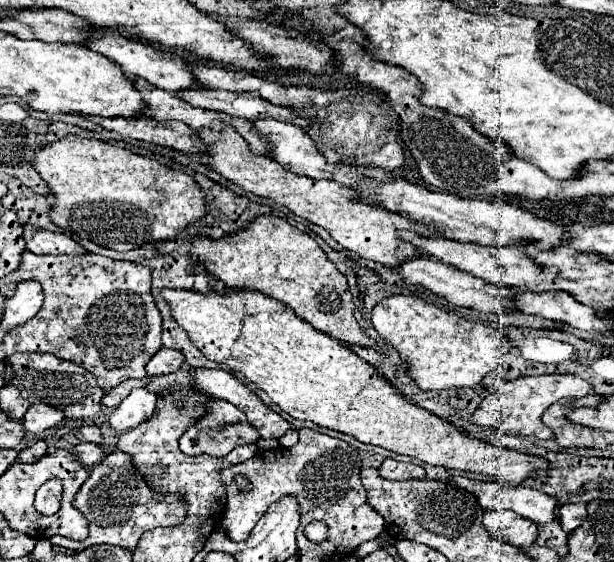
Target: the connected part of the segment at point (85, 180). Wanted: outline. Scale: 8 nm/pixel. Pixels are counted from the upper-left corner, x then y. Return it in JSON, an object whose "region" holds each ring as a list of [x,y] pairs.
{"region":[[[79,136],[55,140],[35,152],[33,164],[57,198],[49,214],[51,222],[79,238],[91,240],[99,246],[109,246],[117,252],[133,250],[137,246],[143,246],[145,242],[153,244],[159,240],[173,240],[193,220],[205,216],[205,196],[201,194],[199,184],[189,174],[171,170],[157,160],[133,154],[127,148],[119,148],[103,140]]]}

